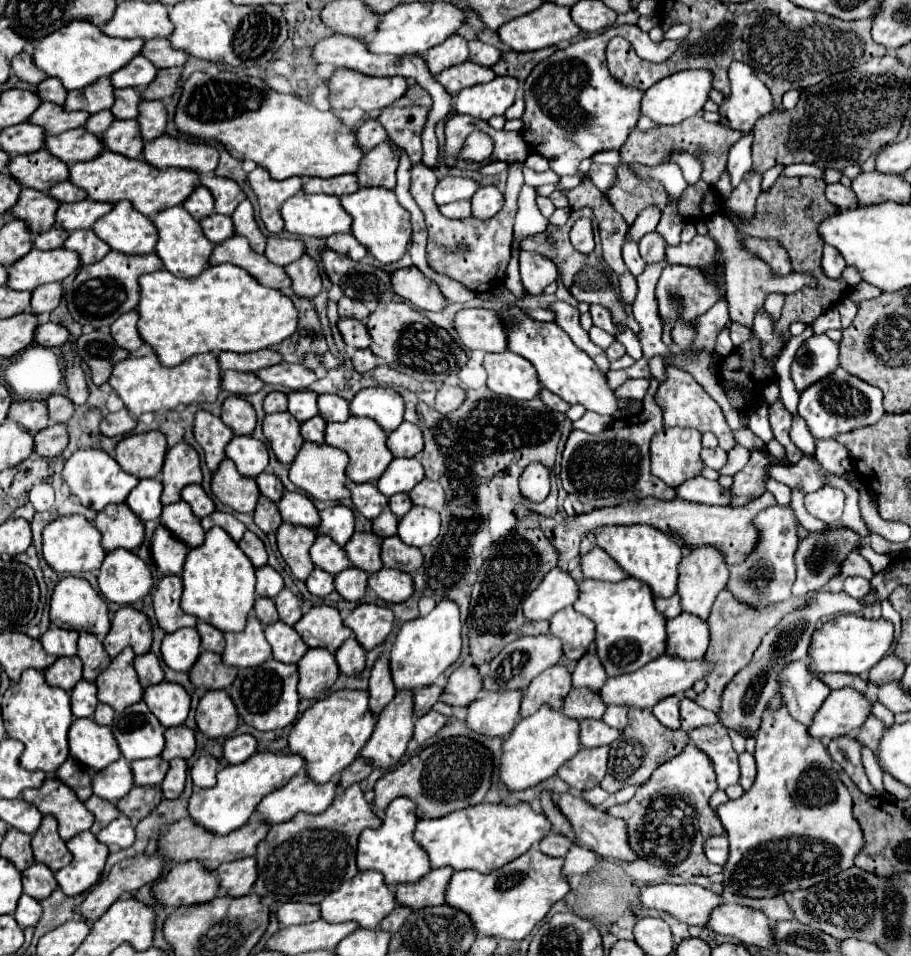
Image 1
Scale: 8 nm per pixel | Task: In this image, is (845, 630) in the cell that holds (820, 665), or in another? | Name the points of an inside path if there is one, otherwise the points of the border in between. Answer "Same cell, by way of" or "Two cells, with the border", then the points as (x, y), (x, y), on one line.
Same cell, by way of (832, 649)

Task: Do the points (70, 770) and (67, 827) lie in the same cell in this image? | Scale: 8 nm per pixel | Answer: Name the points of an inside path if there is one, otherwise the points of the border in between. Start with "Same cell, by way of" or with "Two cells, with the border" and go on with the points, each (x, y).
Two cells, with the border (54, 774), (54, 776), (58, 780), (60, 780), (60, 782), (66, 784), (68, 788), (73, 789), (74, 794), (78, 797), (78, 800), (84, 803)

